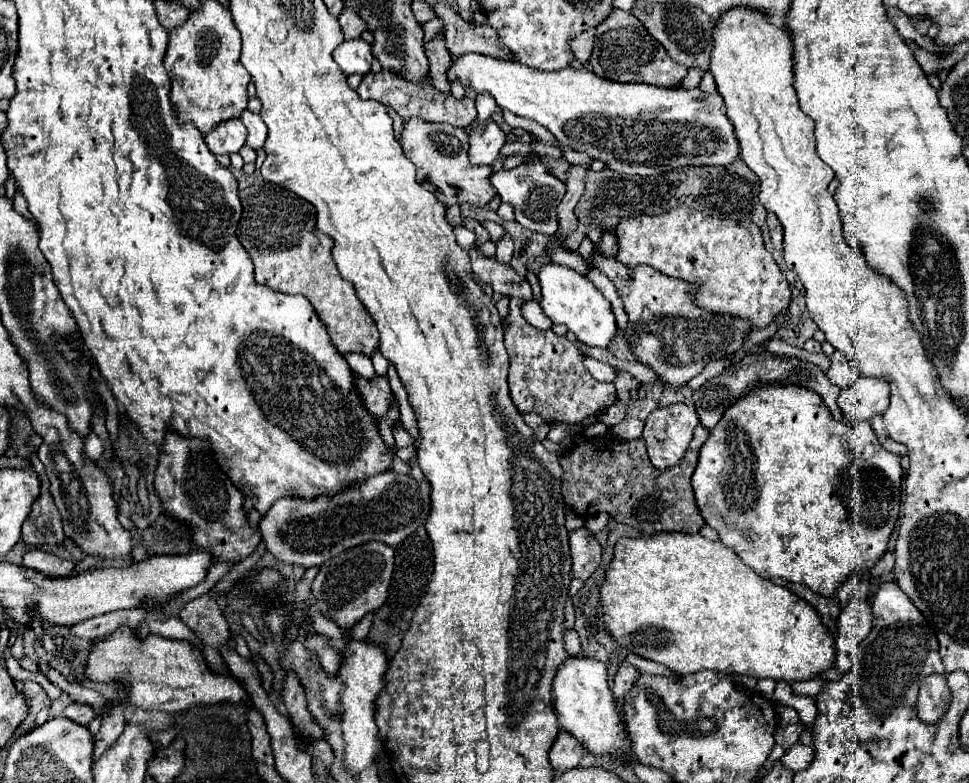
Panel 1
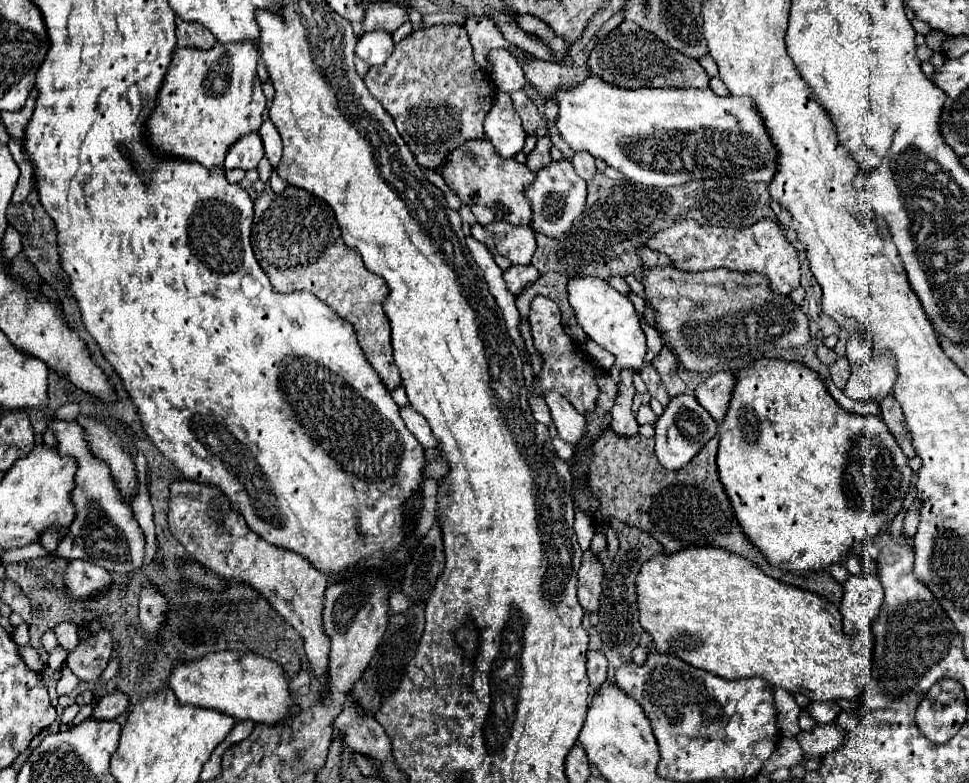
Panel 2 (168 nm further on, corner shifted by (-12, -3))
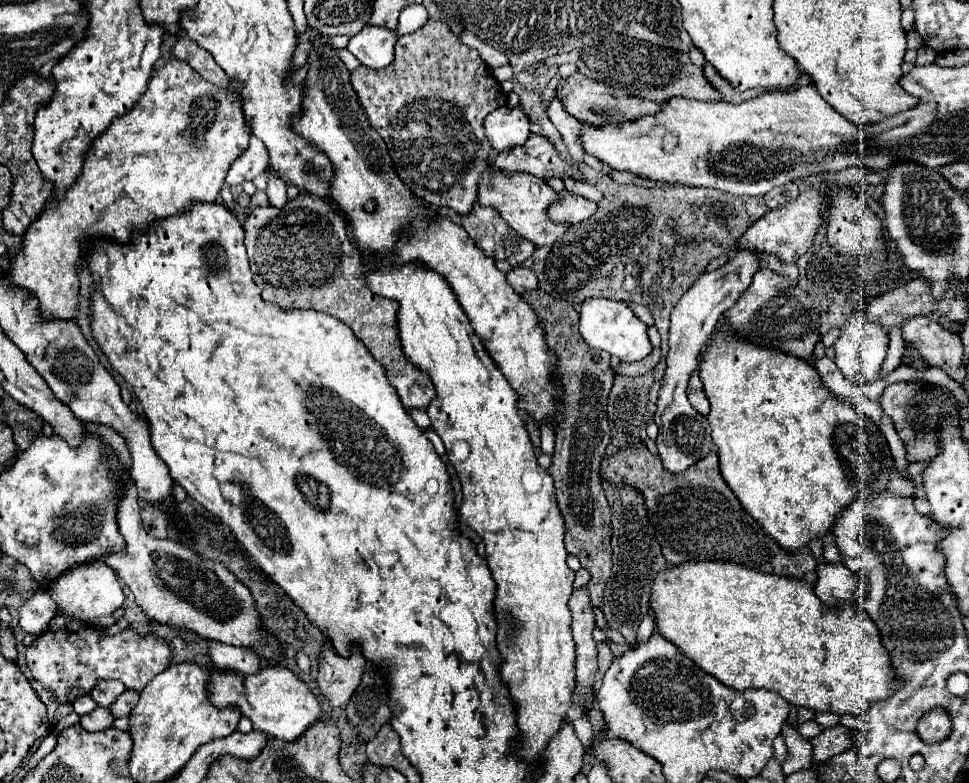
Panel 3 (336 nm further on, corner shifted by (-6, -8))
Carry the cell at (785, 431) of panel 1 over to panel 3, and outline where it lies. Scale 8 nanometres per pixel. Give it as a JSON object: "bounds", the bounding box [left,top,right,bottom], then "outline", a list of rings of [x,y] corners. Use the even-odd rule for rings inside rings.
{"bounds":[699,324,895,552],"outline":[[[721,324],[715,332],[713,338],[709,340],[709,348],[705,350],[705,358],[699,362],[699,376],[701,382],[705,386],[705,394],[709,398],[711,404],[711,412],[709,412],[709,426],[711,426],[711,436],[713,442],[719,448],[719,470],[723,480],[727,482],[727,486],[731,488],[731,492],[739,498],[743,510],[759,522],[759,526],[765,530],[765,534],[769,534],[783,550],[787,552],[797,552],[803,546],[807,546],[811,542],[811,538],[823,538],[823,536],[831,536],[833,528],[835,528],[835,520],[839,518],[839,514],[853,504],[857,498],[869,496],[869,494],[879,494],[889,490],[889,480],[891,480],[891,472],[895,468],[893,464],[893,456],[891,450],[887,446],[885,436],[881,434],[881,430],[871,422],[871,418],[859,414],[855,408],[851,408],[849,404],[841,404],[823,384],[821,378],[817,374],[817,370],[813,366],[809,366],[803,358],[793,358],[787,356],[783,352],[777,350],[767,350],[767,348],[759,348],[753,346],[749,342],[743,342],[739,338],[735,338],[731,334],[731,328],[727,324]]]}

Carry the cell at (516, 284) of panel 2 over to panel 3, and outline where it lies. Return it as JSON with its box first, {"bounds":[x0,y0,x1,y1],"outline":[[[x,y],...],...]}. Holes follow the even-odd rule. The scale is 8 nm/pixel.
{"bounds":[507,266,537,294],"outline":[[[517,266],[517,268],[513,268],[513,270],[507,274],[507,284],[509,284],[515,292],[523,294],[527,288],[529,288],[529,290],[537,288],[537,276],[535,276],[531,270],[527,270],[527,268],[523,268],[523,266]],[[527,274],[529,274],[529,282],[527,282]]]}

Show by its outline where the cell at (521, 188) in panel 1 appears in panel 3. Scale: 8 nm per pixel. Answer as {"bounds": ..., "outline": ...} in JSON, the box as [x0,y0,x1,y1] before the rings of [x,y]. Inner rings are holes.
{"bounds":[547,190,595,224],"outline":[[[561,190],[557,194],[557,202],[549,204],[547,216],[555,224],[577,224],[581,220],[587,220],[593,214],[593,208],[595,208],[593,200],[587,200],[569,190]]]}

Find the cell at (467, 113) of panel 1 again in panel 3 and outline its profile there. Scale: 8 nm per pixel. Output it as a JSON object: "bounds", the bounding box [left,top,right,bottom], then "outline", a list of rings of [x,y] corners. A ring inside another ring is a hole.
{"bounds":[351,20,501,216],"outline":[[[429,20],[423,28],[399,36],[395,46],[395,60],[389,68],[373,70],[359,66],[351,72],[351,84],[357,90],[361,106],[369,114],[371,124],[383,136],[397,174],[413,188],[413,192],[425,198],[431,206],[447,206],[461,216],[469,214],[475,204],[475,190],[481,172],[487,168],[491,156],[489,140],[483,132],[483,118],[499,106],[501,92],[497,90],[497,80],[491,70],[483,66],[483,60],[477,50],[467,48],[451,32],[445,22]]]}

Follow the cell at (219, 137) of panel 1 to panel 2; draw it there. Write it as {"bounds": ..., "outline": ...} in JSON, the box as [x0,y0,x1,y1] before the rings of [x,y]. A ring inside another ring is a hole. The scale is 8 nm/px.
{"bounds":[225,133,263,169],"outline":[[[257,133],[245,135],[237,143],[231,145],[225,157],[225,169],[255,169],[263,159],[263,143]]]}

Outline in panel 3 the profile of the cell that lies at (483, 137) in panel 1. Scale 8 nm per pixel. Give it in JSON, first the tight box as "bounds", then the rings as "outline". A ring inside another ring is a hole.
{"bounds":[483,106,529,152],"outline":[[[499,106],[485,118],[483,126],[495,152],[523,146],[529,138],[529,122],[523,108]]]}

